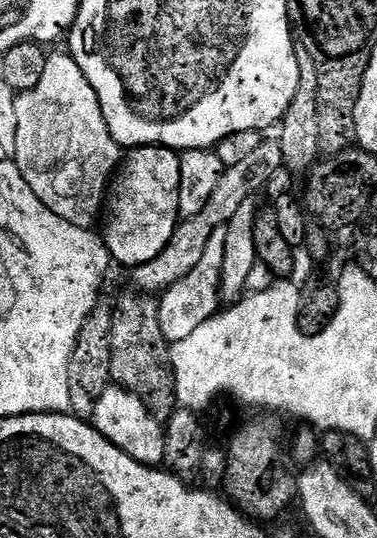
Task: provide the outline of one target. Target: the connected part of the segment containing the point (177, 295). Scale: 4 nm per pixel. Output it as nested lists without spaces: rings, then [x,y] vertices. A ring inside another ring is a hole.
[[[225,226],[215,228],[211,232],[211,240],[207,240],[207,248],[200,258],[199,264],[195,264],[192,272],[187,272],[183,280],[171,284],[160,295],[157,311],[159,312],[159,328],[163,330],[163,336],[169,343],[179,340],[187,340],[199,324],[207,324],[214,314],[218,313],[222,305],[221,300],[221,273],[223,272],[223,248],[227,248],[227,232]]]

